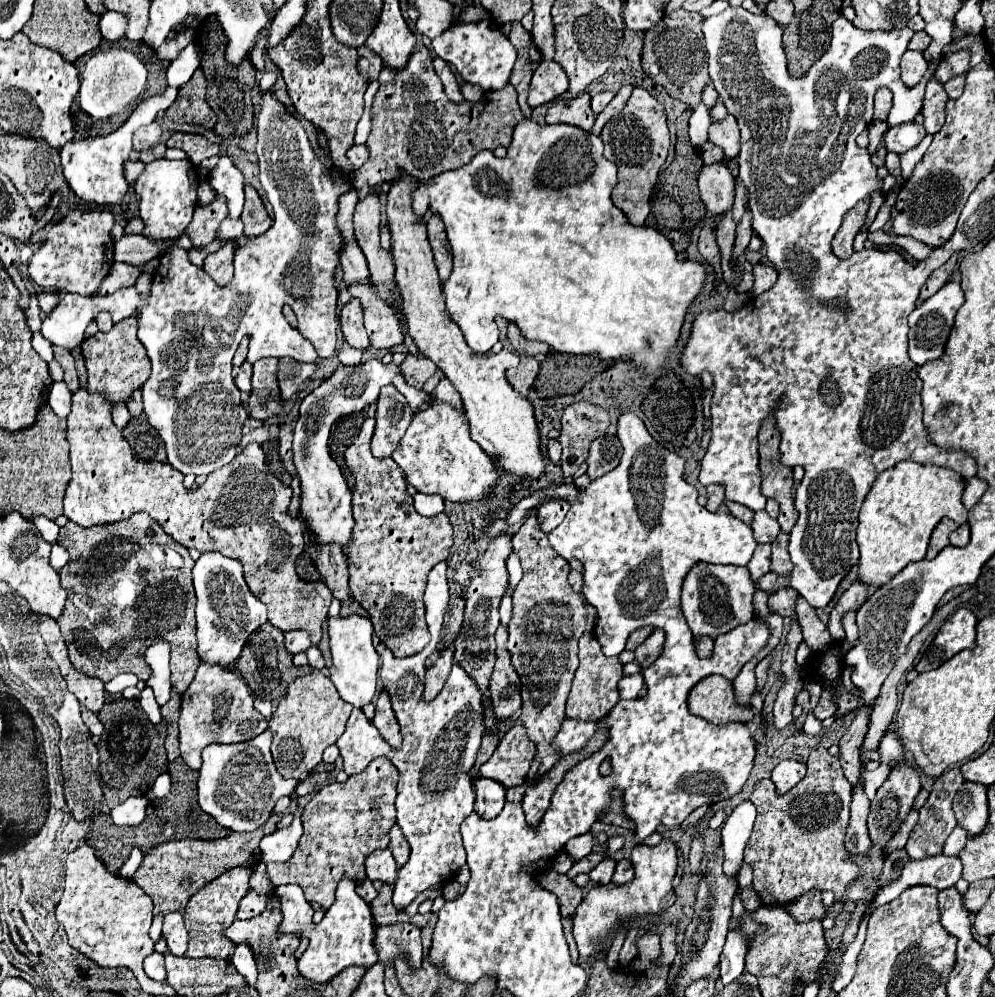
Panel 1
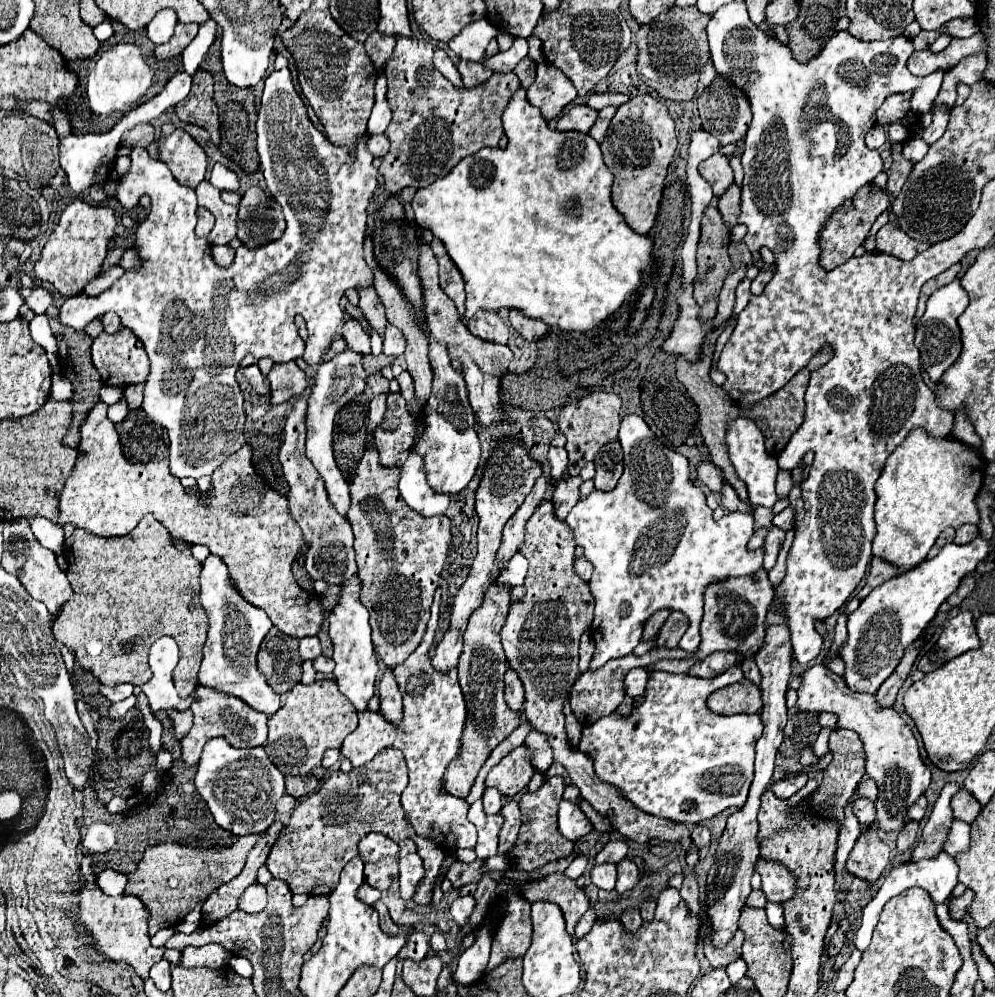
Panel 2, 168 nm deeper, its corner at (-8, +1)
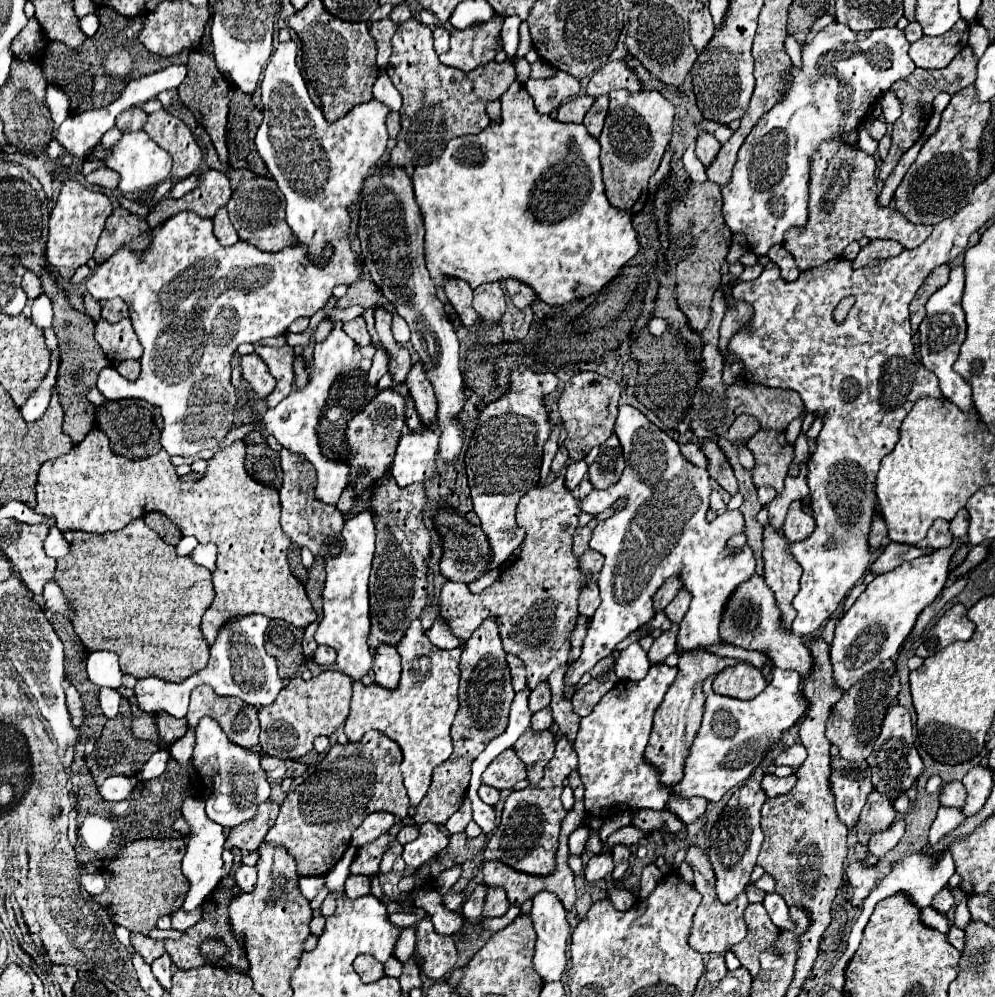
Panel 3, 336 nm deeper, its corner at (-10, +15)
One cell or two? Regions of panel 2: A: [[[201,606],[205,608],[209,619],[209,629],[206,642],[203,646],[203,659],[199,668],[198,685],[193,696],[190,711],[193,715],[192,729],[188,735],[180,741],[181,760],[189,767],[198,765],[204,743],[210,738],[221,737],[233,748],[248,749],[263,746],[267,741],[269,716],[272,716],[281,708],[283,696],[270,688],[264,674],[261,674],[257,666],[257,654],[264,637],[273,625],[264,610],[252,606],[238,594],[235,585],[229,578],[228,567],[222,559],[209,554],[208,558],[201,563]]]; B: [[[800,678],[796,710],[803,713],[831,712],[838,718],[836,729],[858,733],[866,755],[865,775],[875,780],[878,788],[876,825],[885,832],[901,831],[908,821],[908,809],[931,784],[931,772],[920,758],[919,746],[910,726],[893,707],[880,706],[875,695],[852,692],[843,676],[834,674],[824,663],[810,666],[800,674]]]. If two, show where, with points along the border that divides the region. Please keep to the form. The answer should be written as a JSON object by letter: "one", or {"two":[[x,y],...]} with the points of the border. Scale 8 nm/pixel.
{"A":{"two":[[197,687],[204,685],[239,697],[257,711],[263,712],[268,716]]},"B":"one"}

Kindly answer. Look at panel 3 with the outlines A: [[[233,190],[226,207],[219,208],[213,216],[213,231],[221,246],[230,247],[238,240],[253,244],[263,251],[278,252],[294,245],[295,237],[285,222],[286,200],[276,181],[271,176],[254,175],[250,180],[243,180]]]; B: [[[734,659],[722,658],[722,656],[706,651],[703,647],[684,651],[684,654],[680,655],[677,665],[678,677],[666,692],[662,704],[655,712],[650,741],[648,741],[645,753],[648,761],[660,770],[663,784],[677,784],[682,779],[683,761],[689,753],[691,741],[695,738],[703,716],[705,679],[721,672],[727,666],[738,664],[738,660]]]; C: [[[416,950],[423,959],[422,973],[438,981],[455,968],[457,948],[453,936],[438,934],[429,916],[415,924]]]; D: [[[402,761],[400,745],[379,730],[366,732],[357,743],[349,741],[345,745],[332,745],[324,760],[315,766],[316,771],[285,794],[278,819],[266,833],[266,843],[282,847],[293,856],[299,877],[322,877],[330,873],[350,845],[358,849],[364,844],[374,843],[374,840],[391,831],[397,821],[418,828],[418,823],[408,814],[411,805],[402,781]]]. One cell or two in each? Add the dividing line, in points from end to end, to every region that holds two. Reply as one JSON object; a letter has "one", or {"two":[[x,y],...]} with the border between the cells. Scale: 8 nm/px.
{"A":{"two":[[226,207],[228,217],[240,239]]},"B":"one","C":"one","D":{"two":[[397,820],[387,811],[370,813],[351,834],[350,844]]}}

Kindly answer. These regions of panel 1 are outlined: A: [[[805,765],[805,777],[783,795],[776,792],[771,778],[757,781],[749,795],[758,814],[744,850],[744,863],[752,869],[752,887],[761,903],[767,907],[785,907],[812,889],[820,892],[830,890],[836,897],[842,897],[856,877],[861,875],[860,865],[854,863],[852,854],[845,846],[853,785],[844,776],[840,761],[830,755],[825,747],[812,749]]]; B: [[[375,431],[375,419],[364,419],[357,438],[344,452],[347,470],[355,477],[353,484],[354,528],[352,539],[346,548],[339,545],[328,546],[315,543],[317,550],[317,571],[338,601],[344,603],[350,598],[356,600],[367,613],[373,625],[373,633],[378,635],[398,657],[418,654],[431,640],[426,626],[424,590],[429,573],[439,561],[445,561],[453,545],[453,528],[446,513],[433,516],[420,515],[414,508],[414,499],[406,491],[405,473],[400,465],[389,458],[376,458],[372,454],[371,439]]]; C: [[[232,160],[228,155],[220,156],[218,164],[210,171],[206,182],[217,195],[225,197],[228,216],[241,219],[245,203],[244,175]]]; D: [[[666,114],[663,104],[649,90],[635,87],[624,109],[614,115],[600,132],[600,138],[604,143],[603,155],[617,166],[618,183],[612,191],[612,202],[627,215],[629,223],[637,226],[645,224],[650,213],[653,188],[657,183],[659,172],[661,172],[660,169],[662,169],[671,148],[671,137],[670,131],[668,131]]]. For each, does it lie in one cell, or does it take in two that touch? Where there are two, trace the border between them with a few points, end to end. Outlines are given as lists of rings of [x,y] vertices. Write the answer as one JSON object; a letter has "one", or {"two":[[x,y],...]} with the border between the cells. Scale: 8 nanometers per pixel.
{"A":"one","B":{"two":[[344,549],[347,562],[348,586],[352,597]]},"C":"one","D":"one"}

